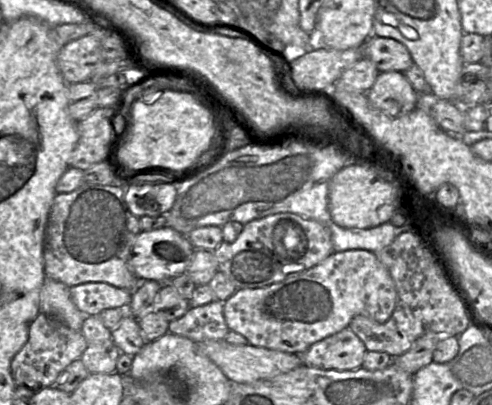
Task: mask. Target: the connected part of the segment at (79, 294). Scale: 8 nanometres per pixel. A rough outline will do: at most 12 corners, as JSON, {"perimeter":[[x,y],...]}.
{"perimeter":[[87,282],[70,288],[85,315],[127,308],[132,291]]}

